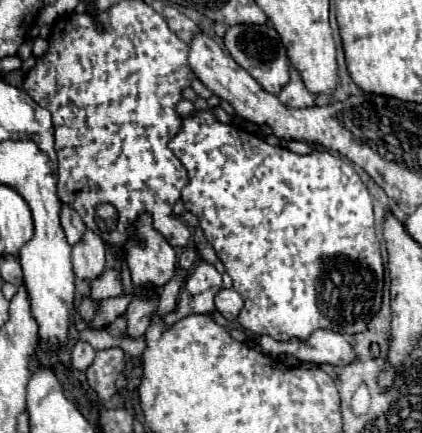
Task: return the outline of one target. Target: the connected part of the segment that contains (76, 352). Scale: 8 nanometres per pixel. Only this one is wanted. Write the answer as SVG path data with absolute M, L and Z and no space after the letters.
M76 342L70 352L70 360L76 370L86 370L94 360L94 348L88 342Z

